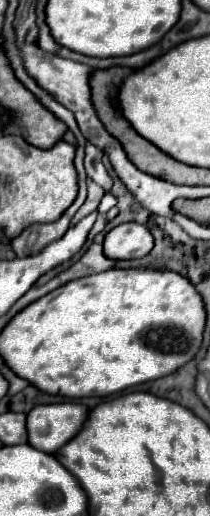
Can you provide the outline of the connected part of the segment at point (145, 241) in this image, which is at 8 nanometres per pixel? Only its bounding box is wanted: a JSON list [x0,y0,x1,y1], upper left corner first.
[103,223,153,259]

